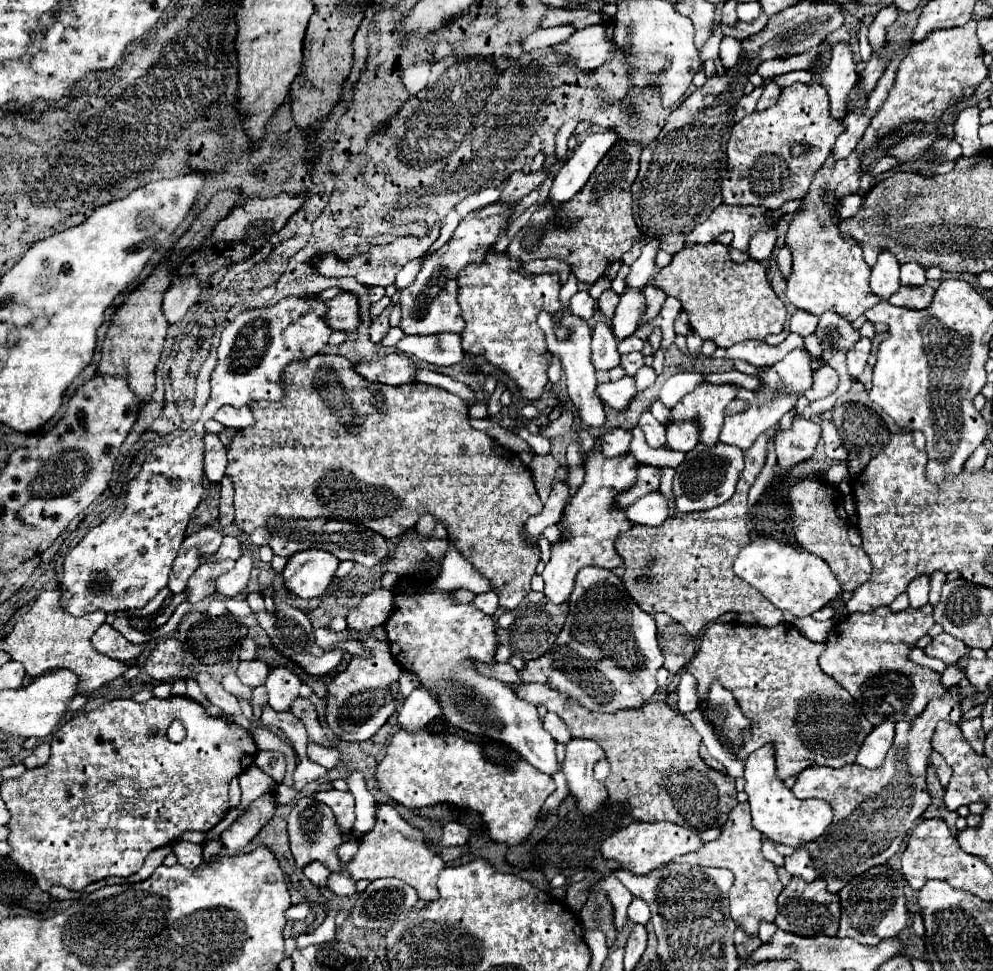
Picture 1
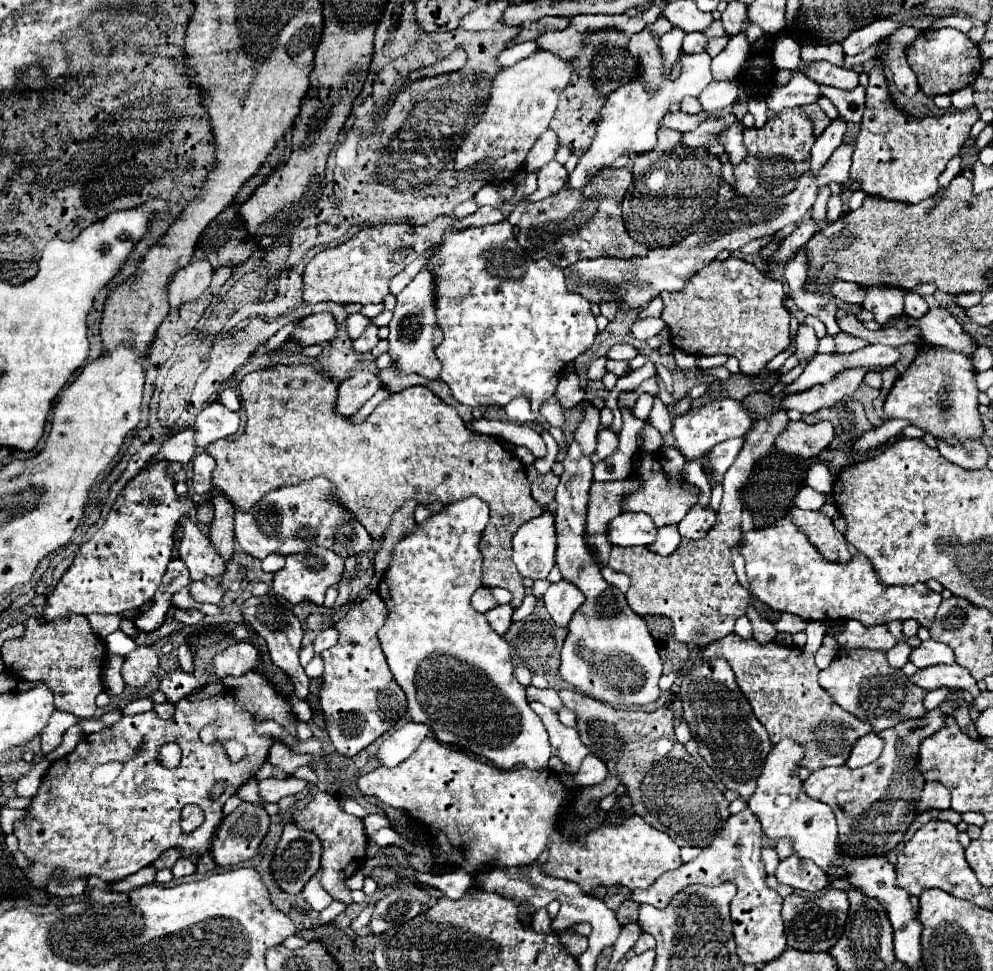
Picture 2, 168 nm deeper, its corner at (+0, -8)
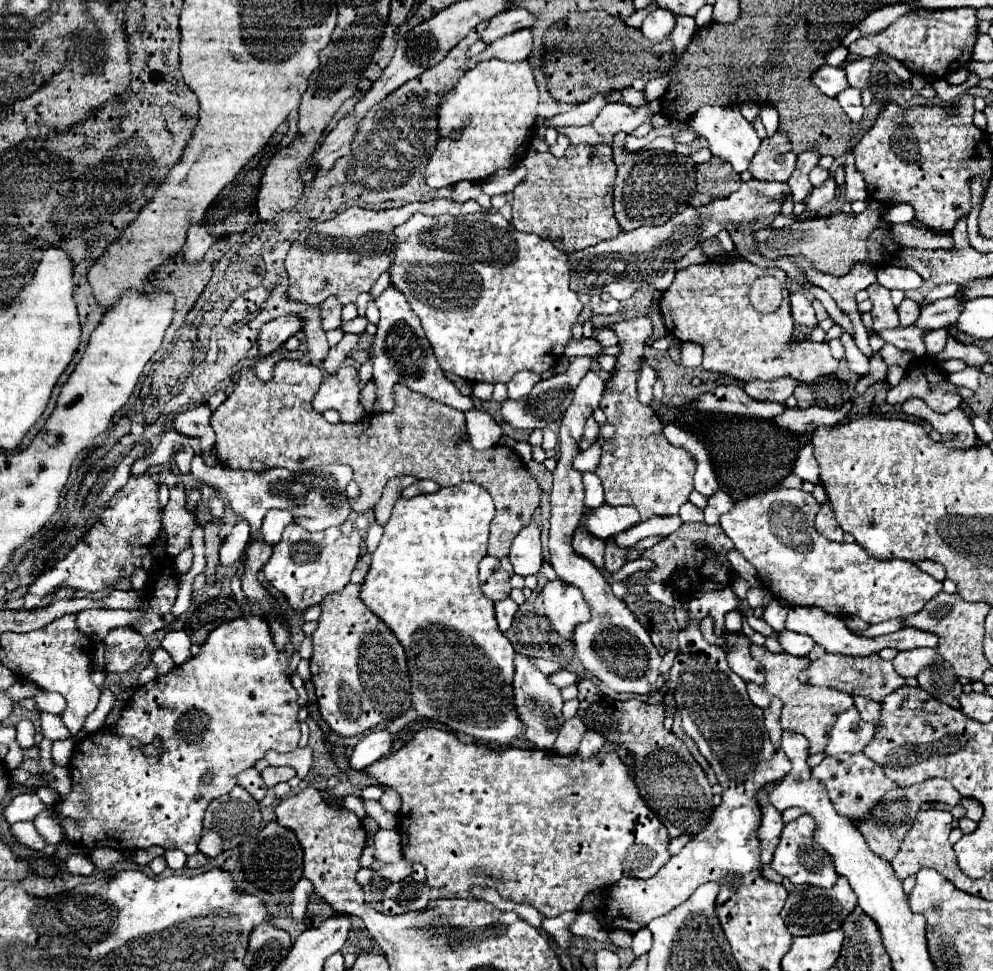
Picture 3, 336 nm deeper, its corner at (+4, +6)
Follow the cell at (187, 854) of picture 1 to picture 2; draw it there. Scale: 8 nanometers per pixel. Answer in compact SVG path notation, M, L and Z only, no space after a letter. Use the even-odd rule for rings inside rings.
M181 857L181 859L177 859L177 863L175 863L175 867L171 871L173 871L175 877L185 877L185 875L195 873L195 863L191 859Z

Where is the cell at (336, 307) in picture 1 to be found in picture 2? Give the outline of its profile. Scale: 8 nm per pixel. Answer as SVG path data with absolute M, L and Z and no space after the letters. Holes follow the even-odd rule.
M317 313L301 319L293 329L293 333L289 335L289 339L301 347L317 345L317 343L323 345L323 343L329 343L335 337L335 333L337 333L337 325L333 315Z

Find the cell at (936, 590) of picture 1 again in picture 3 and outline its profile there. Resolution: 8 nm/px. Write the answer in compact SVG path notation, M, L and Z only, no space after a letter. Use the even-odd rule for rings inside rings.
M773 489L767 493L757 493L735 503L735 509L721 517L721 527L733 541L735 549L757 569L761 583L787 605L801 607L821 607L837 617L859 615L867 623L881 623L895 617L909 617L919 613L929 599L933 599L943 585L931 575L923 573L915 563L893 559L877 561L867 555L867 551L857 543L833 543L817 533L813 521L819 511L819 503L811 493L801 489Z

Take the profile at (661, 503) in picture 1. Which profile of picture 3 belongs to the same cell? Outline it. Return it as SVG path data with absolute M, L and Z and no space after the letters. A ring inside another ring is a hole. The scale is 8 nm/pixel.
M607 503L597 507L593 511L593 515L589 513L589 517L585 519L585 525L587 525L589 533L599 537L599 539L613 537L613 535L617 535L621 531L627 531L629 527L633 527L637 523L639 523L637 509L633 509L631 505L609 507Z

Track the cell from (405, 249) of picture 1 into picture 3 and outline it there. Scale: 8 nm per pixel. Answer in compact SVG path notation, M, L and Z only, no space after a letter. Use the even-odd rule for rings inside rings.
M431 199L425 203L409 203L405 207L385 211L349 207L331 221L301 231L297 241L291 245L285 259L285 269L289 273L289 297L309 305L321 305L329 295L335 295L341 305L347 305L353 303L363 291L371 291L377 277L393 263L393 253L397 251L397 239L393 237L393 229L405 223L413 213L447 213L457 217L469 213L485 213L485 209L477 201L457 203L453 199Z

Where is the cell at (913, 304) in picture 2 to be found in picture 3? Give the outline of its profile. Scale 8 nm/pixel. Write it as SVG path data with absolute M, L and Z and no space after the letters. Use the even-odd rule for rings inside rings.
M905 297L903 299L903 303L897 307L897 313L899 313L899 319L901 319L901 325L903 327L909 327L909 325L913 325L915 321L917 321L917 317L919 317L919 303L915 301L915 299L909 299L909 297Z

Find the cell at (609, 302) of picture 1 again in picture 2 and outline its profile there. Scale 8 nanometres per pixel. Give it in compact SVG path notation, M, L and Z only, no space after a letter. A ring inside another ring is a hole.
M643 319L633 325L631 335L639 341L647 341L649 337L655 337L663 327L665 327L665 323L661 319Z

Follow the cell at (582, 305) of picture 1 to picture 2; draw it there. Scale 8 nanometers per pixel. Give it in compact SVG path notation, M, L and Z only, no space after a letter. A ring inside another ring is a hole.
M509 221L467 229L449 227L431 251L425 269L433 273L437 287L435 315L443 341L435 347L435 355L443 365L441 379L463 405L505 407L511 399L527 395L531 399L531 409L539 413L541 403L555 393L567 363L587 351L595 341L597 325L591 303L567 289L559 265L553 265L549 259L533 261L527 255L517 243ZM525 279L531 279L531 283L527 285Z

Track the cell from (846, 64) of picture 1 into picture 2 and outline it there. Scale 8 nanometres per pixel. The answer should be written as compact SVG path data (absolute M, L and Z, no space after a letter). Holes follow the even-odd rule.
M839 117L837 121L831 121L831 125L823 131L823 135L815 141L811 149L811 167L809 167L811 175L817 175L819 169L829 161L833 151L843 143L845 129L847 129L847 123Z

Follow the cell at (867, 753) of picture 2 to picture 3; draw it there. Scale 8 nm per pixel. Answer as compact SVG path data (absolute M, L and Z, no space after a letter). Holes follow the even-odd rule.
M855 707L841 713L837 717L837 723L829 731L829 743L825 747L827 755L837 753L863 753L865 745L875 735L875 725L861 721Z

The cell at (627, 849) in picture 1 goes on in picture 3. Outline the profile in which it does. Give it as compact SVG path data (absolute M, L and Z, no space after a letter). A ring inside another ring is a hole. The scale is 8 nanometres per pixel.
M427 727L427 729L417 731L413 735L413 739L409 743L405 743L399 751L391 753L389 757L385 757L381 761L375 761L373 765L365 767L363 771L369 777L377 779L379 785L395 789L403 799L401 811L397 813L397 819L399 819L397 831L403 839L403 859L399 863L393 863L393 865L383 865L383 863L371 865L381 879L391 881L391 883L405 879L411 871L411 863L417 861L427 869L427 883L431 887L443 887L449 893L467 891L471 885L495 887L503 897L513 899L517 903L529 903L543 917L555 917L555 915L561 915L565 911L575 911L589 891L593 891L597 887L609 887L621 877L639 877L639 879L653 877L671 857L669 855L671 837L669 837L665 825L651 813L647 803L641 799L633 779L629 777L627 767L619 761L619 755L615 751L607 753L603 761L597 761L597 757L593 757L591 761L583 761L579 755L561 757L561 755L555 755L553 751L541 751L541 749L519 749L519 747L491 749L491 747L475 745L475 743L467 745L467 743L461 743L453 731Z

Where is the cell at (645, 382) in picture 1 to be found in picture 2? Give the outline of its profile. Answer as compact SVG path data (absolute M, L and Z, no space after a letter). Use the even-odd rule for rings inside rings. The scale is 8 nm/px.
M641 393L641 395L637 397L637 401L635 401L633 415L635 415L637 419L645 421L645 419L649 417L651 409L653 409L653 395L649 395L649 393Z

